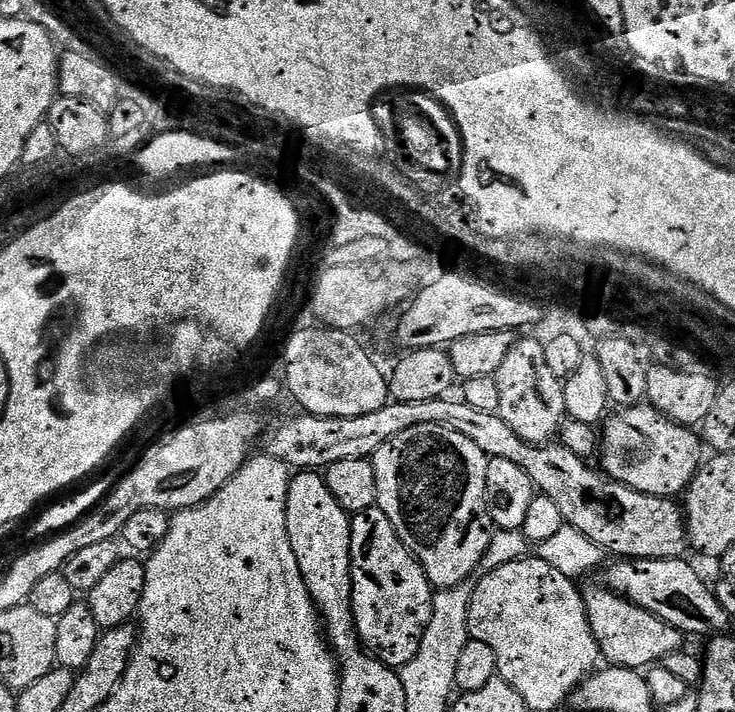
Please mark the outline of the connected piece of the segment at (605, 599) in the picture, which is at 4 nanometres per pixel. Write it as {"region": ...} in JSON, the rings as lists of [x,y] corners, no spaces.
{"region":[[[607,586],[601,588],[584,588],[582,595],[586,614],[590,622],[590,630],[600,647],[600,656],[609,665],[617,668],[647,669],[659,665],[670,654],[681,651],[685,647],[685,633],[679,632],[662,618],[650,614],[650,610],[642,610],[642,606],[632,604]]]}

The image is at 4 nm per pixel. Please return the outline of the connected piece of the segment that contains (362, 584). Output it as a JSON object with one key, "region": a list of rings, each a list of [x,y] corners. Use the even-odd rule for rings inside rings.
{"region":[[[379,506],[367,508],[351,517],[352,533],[352,613],[356,619],[356,629],[361,641],[371,655],[381,660],[387,668],[405,668],[418,654],[418,646],[426,634],[426,626],[432,617],[432,598],[434,589],[414,554],[398,538],[394,522],[386,518]]]}

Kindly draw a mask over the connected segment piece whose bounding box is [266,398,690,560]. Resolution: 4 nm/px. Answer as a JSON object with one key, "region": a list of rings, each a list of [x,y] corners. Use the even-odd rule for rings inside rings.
{"region":[[[431,399],[430,402],[420,403],[390,402],[382,409],[358,418],[338,419],[299,414],[300,416],[286,421],[273,434],[266,450],[270,456],[278,458],[289,469],[319,471],[327,469],[334,462],[371,459],[379,446],[384,445],[403,430],[412,429],[418,425],[442,426],[470,438],[470,442],[474,442],[474,446],[478,446],[478,450],[482,450],[485,456],[507,458],[517,466],[522,466],[522,470],[526,470],[526,474],[532,480],[533,489],[539,490],[546,498],[551,498],[558,506],[558,510],[562,510],[565,525],[582,530],[582,534],[586,534],[586,538],[590,538],[590,542],[604,549],[605,553],[612,555],[613,552],[616,558],[626,560],[679,560],[685,555],[684,551],[689,551],[688,521],[683,507],[675,499],[654,494],[642,494],[630,486],[619,484],[617,480],[612,480],[609,476],[604,475],[603,471],[595,467],[594,469],[587,468],[586,460],[576,456],[561,442],[549,442],[543,446],[531,444],[518,438],[518,434],[514,434],[514,430],[506,426],[506,422],[499,414],[485,414],[482,410],[474,410],[474,406],[465,404],[463,399],[452,399]]]}

